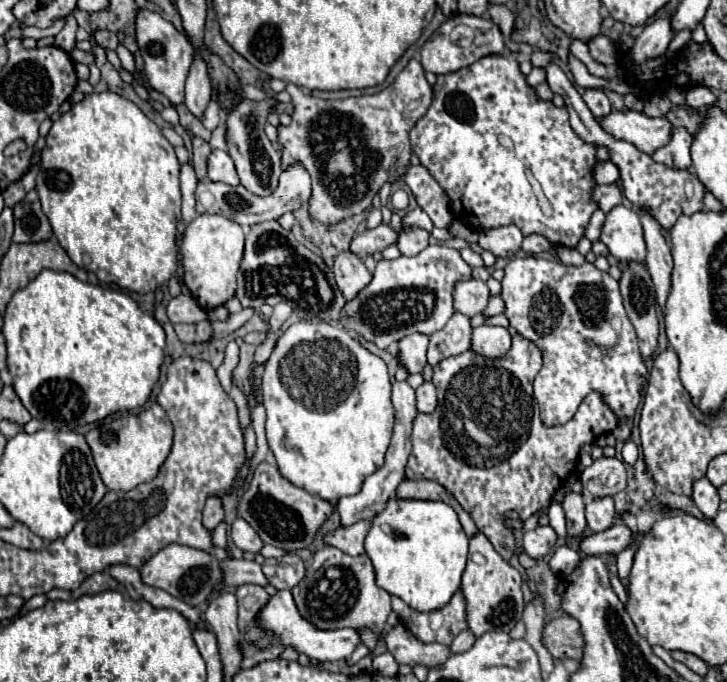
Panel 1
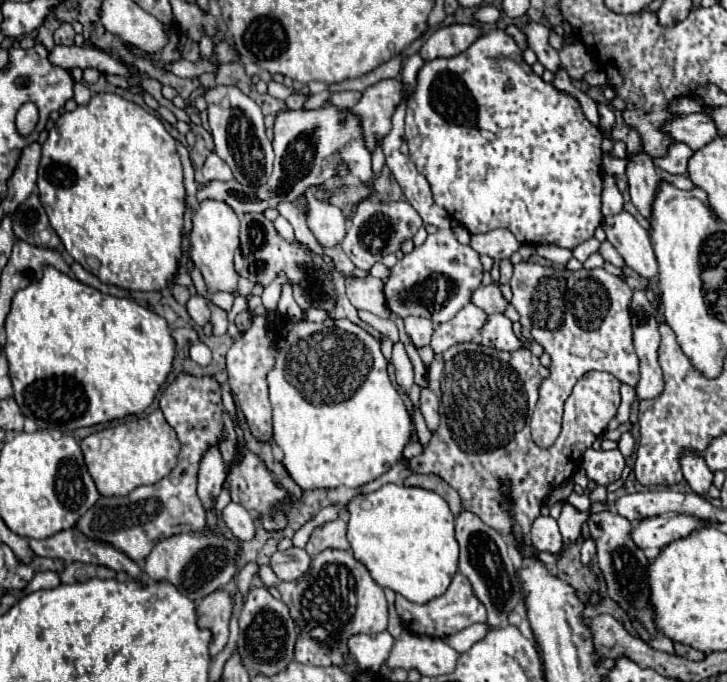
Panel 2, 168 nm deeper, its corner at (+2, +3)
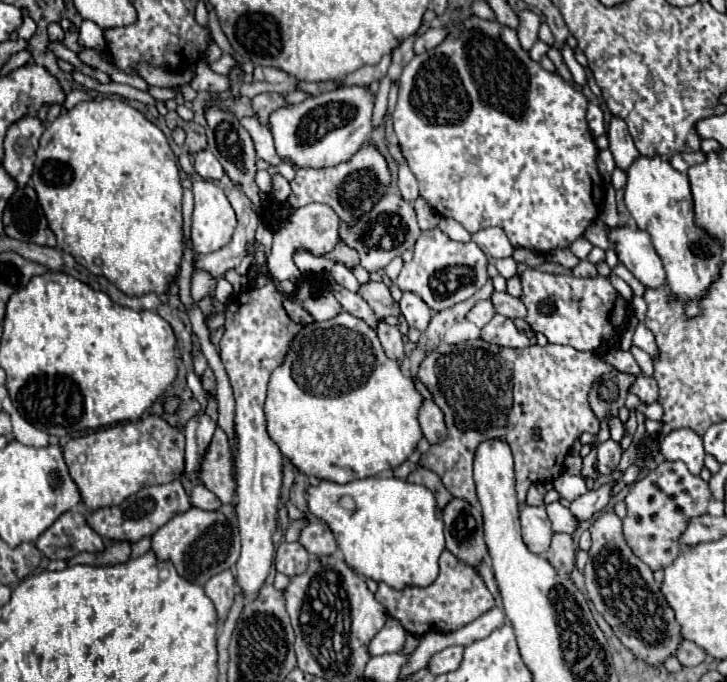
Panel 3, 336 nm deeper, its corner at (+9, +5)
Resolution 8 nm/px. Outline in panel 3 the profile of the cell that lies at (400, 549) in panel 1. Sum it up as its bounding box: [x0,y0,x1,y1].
[308,478,444,590]

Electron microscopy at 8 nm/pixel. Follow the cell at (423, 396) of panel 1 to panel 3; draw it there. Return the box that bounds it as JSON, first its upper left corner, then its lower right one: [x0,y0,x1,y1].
[418,400,446,444]

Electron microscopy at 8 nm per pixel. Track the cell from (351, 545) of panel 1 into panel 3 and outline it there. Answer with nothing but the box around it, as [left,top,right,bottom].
[298,520,338,556]

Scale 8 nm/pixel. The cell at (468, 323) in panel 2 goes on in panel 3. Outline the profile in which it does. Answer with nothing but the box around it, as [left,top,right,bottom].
[466,300,494,328]

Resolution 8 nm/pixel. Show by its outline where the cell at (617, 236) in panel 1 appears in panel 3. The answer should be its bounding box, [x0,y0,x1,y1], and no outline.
[608,222,666,286]

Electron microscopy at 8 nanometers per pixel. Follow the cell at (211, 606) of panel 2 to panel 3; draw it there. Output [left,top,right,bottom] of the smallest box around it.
[204,570,234,624]

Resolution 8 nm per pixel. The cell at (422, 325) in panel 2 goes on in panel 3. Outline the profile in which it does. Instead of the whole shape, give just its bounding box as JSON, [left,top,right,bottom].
[400,292,432,332]

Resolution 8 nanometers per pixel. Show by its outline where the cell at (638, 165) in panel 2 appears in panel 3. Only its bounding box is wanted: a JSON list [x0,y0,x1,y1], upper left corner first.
[608,118,640,172]

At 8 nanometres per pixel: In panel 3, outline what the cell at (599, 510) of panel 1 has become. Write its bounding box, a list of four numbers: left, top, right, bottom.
[584,510,682,664]

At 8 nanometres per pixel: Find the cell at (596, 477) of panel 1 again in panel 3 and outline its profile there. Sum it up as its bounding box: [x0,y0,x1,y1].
[596,440,622,474]

